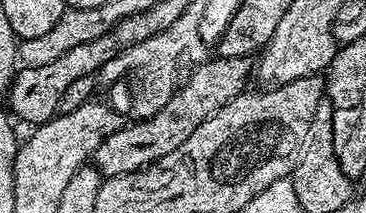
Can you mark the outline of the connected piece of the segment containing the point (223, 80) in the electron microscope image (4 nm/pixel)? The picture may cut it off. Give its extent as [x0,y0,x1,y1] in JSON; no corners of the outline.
[94,57,254,179]

